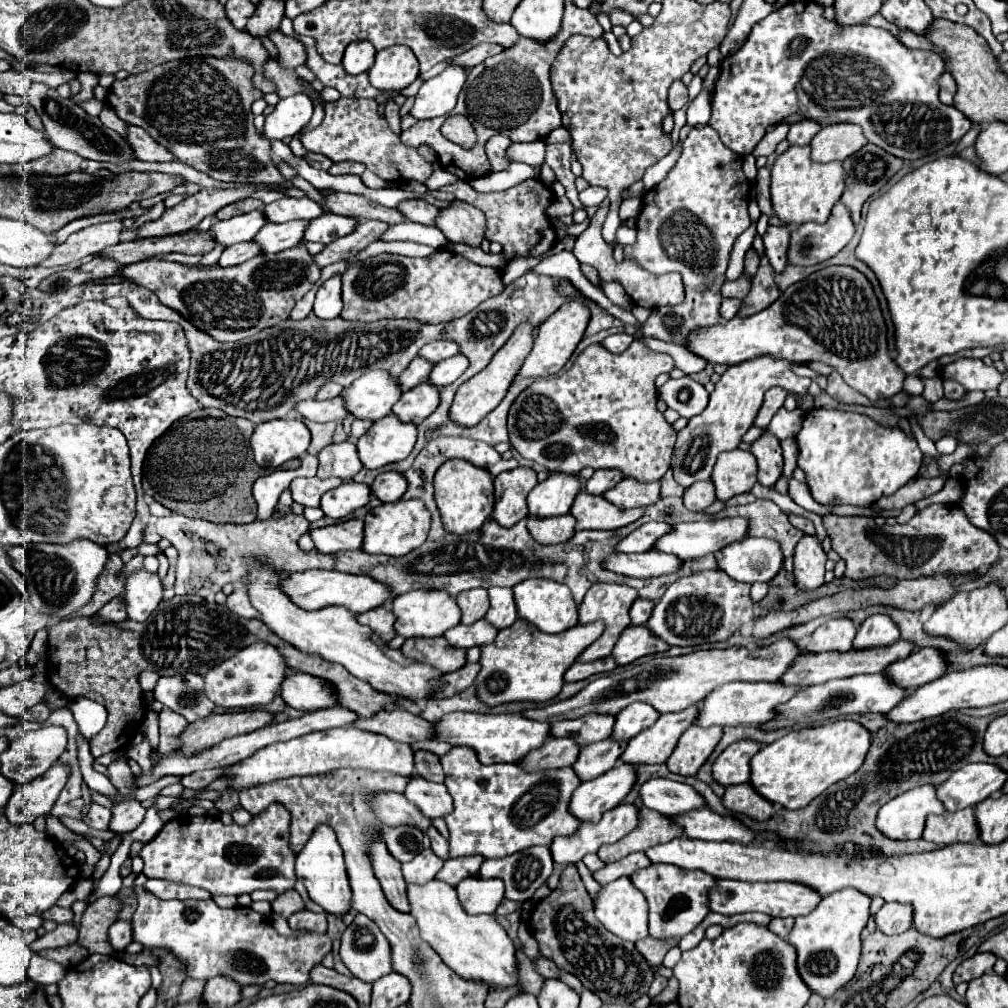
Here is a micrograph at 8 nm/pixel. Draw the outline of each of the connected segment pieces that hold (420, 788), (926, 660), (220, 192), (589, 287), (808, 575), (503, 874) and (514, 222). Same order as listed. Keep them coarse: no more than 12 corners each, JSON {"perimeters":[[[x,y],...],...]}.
{"perimeters":[[[410,777],[404,795],[428,819],[452,811],[446,785]],[[918,649],[884,675],[902,689],[942,677],[948,665],[936,649]],[[264,185],[200,189],[138,237],[164,237],[196,229],[218,209],[250,197]],[[572,251],[546,257],[534,271],[570,279],[584,297],[596,301],[624,325],[642,324],[620,309],[584,277]],[[816,535],[794,553],[794,581],[812,591],[824,583],[826,553]],[[548,847],[486,859],[480,879],[502,879],[504,899],[528,901],[550,877]],[[536,179],[476,193],[440,190],[486,215],[486,239],[506,259],[538,257],[556,243],[546,209],[554,195]]]}

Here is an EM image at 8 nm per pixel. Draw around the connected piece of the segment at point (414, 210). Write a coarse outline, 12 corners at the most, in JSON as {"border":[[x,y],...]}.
{"border":[[422,199],[400,203],[408,221],[434,225],[440,209]]}

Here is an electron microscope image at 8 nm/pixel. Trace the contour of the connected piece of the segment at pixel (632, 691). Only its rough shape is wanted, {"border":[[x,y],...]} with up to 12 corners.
{"border":[[790,639],[654,657],[522,711],[546,723],[634,701],[682,711],[730,681],[778,681]]}

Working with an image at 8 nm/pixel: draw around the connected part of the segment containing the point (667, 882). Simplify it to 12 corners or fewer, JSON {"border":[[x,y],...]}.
{"border":[[652,863],[630,875],[654,939],[680,939],[708,915],[702,871]]}

